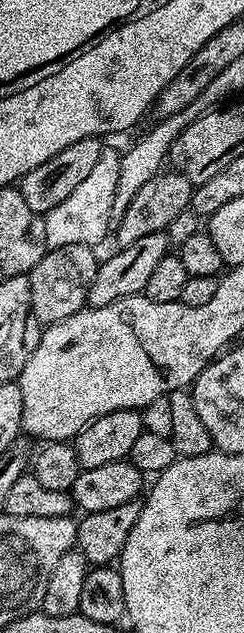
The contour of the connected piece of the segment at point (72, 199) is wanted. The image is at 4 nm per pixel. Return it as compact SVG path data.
M104 146L101 150L98 164L91 169L90 175L82 180L62 204L55 206L44 214L44 228L47 229L49 248L62 248L69 244L87 244L98 246L106 233L110 232L111 208L114 205L115 190L119 183L120 150Z

